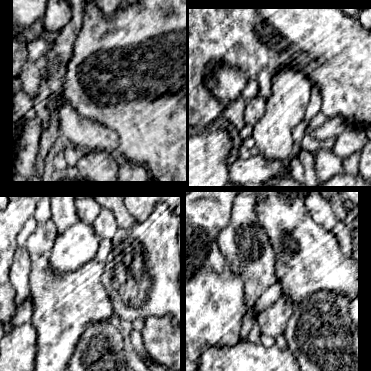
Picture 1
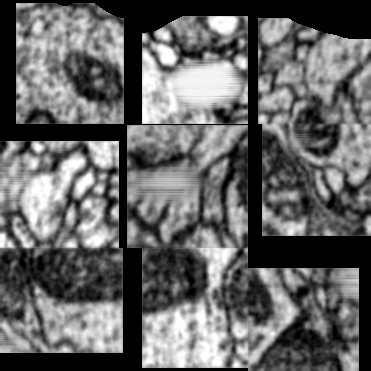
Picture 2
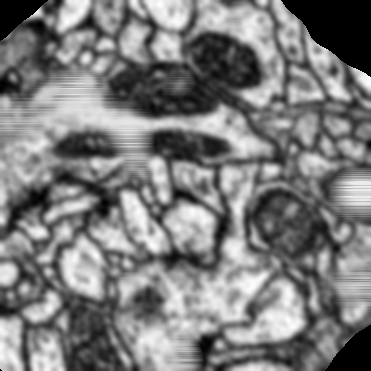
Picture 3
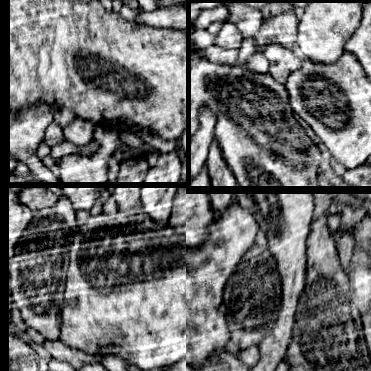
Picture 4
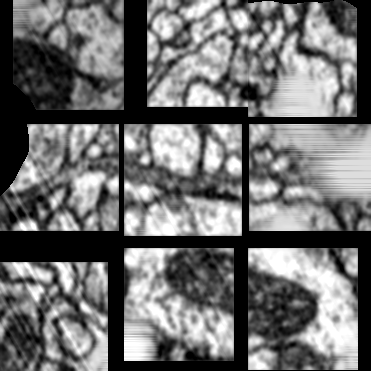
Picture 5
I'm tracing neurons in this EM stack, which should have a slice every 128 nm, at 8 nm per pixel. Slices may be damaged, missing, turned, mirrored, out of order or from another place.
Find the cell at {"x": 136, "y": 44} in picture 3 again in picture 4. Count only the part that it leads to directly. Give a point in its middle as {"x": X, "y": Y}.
{"x": 281, "y": 30}

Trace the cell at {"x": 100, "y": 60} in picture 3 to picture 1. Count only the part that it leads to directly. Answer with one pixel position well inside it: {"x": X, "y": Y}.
{"x": 63, "y": 205}

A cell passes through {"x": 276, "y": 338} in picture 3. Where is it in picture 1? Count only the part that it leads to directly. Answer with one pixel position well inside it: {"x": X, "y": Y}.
{"x": 244, "y": 367}

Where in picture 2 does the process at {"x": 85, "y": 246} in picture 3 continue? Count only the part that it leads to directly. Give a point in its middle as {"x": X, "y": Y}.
{"x": 43, "y": 195}

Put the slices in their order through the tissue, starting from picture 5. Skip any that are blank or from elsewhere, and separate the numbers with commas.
5, 1, 2, 4, 3

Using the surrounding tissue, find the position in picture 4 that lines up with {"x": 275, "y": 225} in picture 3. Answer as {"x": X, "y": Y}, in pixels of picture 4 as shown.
{"x": 247, "y": 302}

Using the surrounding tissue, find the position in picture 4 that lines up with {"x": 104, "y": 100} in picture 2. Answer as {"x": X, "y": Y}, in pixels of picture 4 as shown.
{"x": 97, "y": 80}

